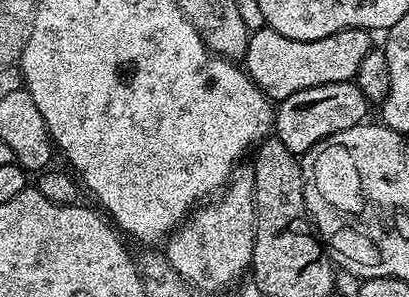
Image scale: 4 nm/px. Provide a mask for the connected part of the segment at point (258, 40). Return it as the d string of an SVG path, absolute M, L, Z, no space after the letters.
M270 28L256 30L247 39L245 69L264 94L282 100L305 88L352 81L361 60L373 49L372 35L366 30L342 30L321 40L289 40Z

